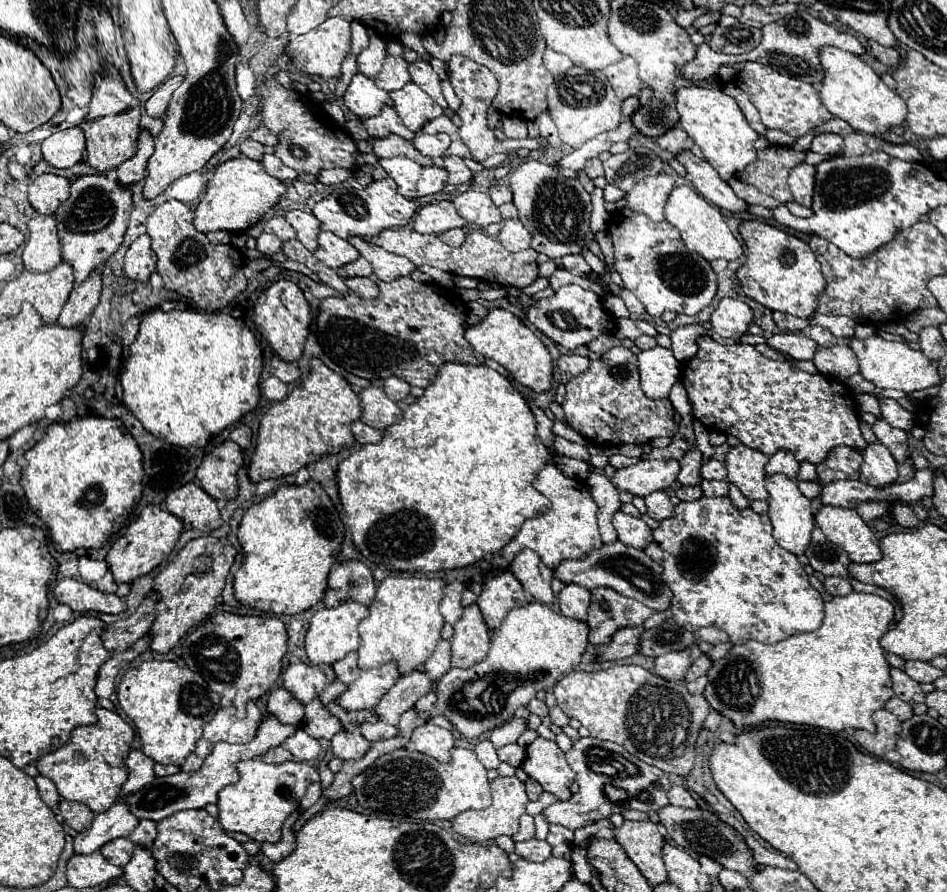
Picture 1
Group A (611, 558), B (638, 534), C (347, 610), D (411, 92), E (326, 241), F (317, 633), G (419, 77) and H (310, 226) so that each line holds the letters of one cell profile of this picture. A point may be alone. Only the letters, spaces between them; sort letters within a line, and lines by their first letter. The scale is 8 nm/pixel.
A
B
C F
D
E
G
H

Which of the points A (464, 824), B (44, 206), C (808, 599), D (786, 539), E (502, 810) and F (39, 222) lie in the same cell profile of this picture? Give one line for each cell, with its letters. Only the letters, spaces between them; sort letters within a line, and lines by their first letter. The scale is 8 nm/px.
A E
B
C
D
F

